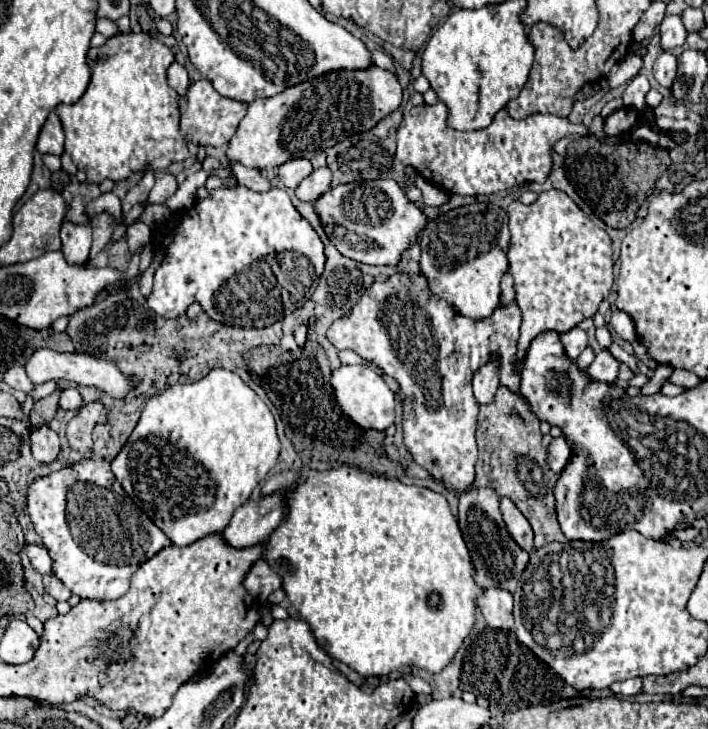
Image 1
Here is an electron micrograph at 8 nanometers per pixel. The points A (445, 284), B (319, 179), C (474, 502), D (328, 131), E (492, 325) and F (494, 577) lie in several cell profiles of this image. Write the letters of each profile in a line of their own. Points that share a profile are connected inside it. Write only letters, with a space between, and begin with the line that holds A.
A
B
C F
D
E

